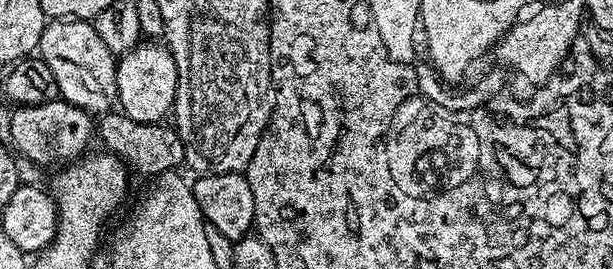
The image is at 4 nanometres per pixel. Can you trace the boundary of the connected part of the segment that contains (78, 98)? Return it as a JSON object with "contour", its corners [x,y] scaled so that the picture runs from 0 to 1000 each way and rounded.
{"contour":[[[91,67],[77,78],[65,134],[60,197],[72,238],[85,253],[100,375],[116,379],[148,431],[165,431],[188,390],[192,361],[189,204],[176,193],[170,149],[163,149],[157,104],[145,78],[131,67]]]}

